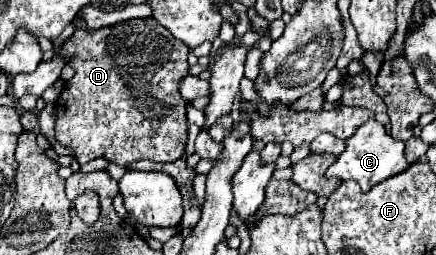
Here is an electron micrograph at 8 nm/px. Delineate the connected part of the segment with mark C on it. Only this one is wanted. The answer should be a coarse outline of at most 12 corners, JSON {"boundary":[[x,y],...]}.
{"boundary":[[376,120],[348,138],[328,178],[364,192],[410,166]]}

